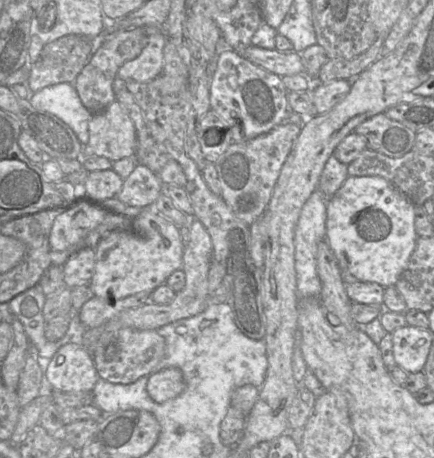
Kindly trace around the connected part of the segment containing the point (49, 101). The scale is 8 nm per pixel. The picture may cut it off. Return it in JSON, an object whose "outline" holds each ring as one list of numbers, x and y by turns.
{"outline":[[59,83,42,88,29,98,31,105,61,118,85,146,93,114,83,105,74,83]]}

